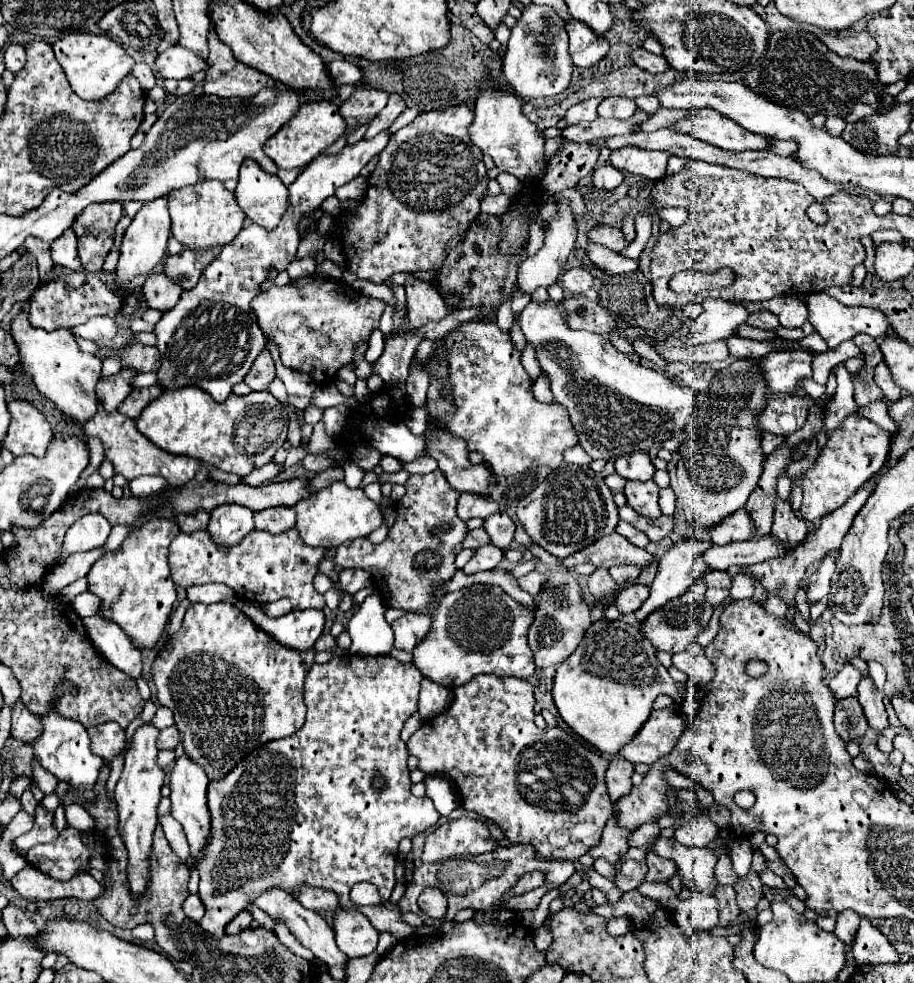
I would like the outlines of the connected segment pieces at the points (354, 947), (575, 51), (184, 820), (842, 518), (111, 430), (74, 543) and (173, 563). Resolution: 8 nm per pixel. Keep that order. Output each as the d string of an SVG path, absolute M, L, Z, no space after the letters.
M339 907L339 911L333 913L333 931L337 947L349 959L371 955L377 947L379 931L375 931L359 911L343 911L343 907Z
M577 19L565 21L565 27L569 33L569 55L577 67L589 69L607 55L609 41L603 35L595 35L591 27Z
M181 755L177 761L175 761L175 767L173 767L173 773L171 773L171 815L183 825L183 831L187 835L187 841L189 841L189 849L191 849L191 857L193 859L201 859L207 843L209 843L209 833L211 833L211 815L207 811L207 775L203 771L203 767L191 763L187 759L187 755Z
M879 475L877 477L873 477L871 481L867 481L847 503L843 503L843 507L839 507L839 509L835 509L831 515L827 515L827 517L823 517L821 519L821 525L819 527L815 527L809 535L807 535L807 539L803 541L803 545L799 545L795 551L791 551L787 557L783 557L783 559L769 559L769 561L765 561L765 563L757 563L757 565L751 565L751 567L729 567L727 572L732 572L732 575L738 573L744 573L747 575L755 575L755 577L759 577L761 579L761 583L763 583L763 587L765 589L771 589L771 591L779 591L779 597L783 597L787 603L789 603L789 615L793 615L793 603L795 603L795 593L797 593L797 587L799 587L799 583L803 581L803 575L805 575L805 569L811 565L811 563L815 563L815 561L821 561L823 559L823 555L827 555L829 551L833 551L833 549L839 549L841 547L841 541L843 541L843 535L847 535L847 531L849 531L849 527L851 527L851 523L853 523L853 517L857 515L857 511L863 507L863 503L867 501L867 497L871 495L871 491L873 491L873 485L877 483L877 479L879 479Z
M99 405L99 413L95 413L85 425L81 425L81 431L87 437L99 437L101 439L103 453L105 453L107 461L111 461L115 473L123 475L127 481L131 481L135 477L141 477L141 475L163 475L167 479L169 487L183 487L203 467L197 459L165 453L163 449L153 445L145 435L141 435L137 431L133 419L125 417L119 411L107 413L101 405Z
M99 513L83 515L65 533L63 555L59 555L59 563L55 563L55 565L65 563L67 557L73 555L73 553L91 551L91 549L103 547L103 543L109 537L109 531L111 531L111 525L103 515L99 515Z
M295 527L279 535L267 531L251 531L235 547L219 547L211 541L207 531L195 531L191 535L179 533L169 545L169 567L175 585L191 587L205 583L225 583L239 599L249 603L269 603L287 597L293 609L323 609L325 599L313 589L313 579L319 573L319 565L325 559L323 549L313 549L299 539Z

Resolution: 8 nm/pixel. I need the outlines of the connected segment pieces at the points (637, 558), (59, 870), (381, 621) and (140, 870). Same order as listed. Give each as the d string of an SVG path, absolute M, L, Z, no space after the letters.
M609 533L609 535L603 535L601 539L597 539L593 545L565 557L561 563L567 569L573 569L579 563L591 563L595 567L611 569L615 565L649 567L653 561L655 561L653 555L647 553L645 549L639 549L637 545L629 543L619 533Z
M65 827L55 843L33 847L25 855L25 861L59 881L67 881L79 869L89 867L89 857L91 851L81 841L81 831Z
M373 593L349 621L349 635L353 639L353 655L389 655L393 649L393 629L385 621L385 603Z
M151 723L141 725L127 749L125 755L125 767L115 787L115 801L117 801L117 813L119 813L119 833L125 841L125 847L129 851L129 885L131 893L139 895L145 891L147 885L147 859L151 853L151 841L153 831L157 827L157 805L161 799L161 787L165 783L165 771L157 765L157 745L155 739L159 735L159 729L155 729Z

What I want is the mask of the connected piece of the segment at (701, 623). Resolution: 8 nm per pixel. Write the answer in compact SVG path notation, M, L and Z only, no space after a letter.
M701 575L683 595L671 599L671 603L665 603L663 607L659 607L659 611L651 611L651 615L647 615L647 619L641 623L641 631L657 651L679 653L687 645L691 645L693 639L709 625L711 615L713 607L705 601L705 583Z

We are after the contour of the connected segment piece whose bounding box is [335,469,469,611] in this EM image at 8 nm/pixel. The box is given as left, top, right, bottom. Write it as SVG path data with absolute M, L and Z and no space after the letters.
M437 469L427 475L411 475L405 483L407 493L397 503L397 521L381 545L371 545L367 539L355 539L337 547L335 563L341 567L359 567L373 575L379 593L387 607L419 611L435 603L435 593L451 575L455 575L457 545L463 549L467 525L459 519L455 507L459 491L455 491L445 475Z

